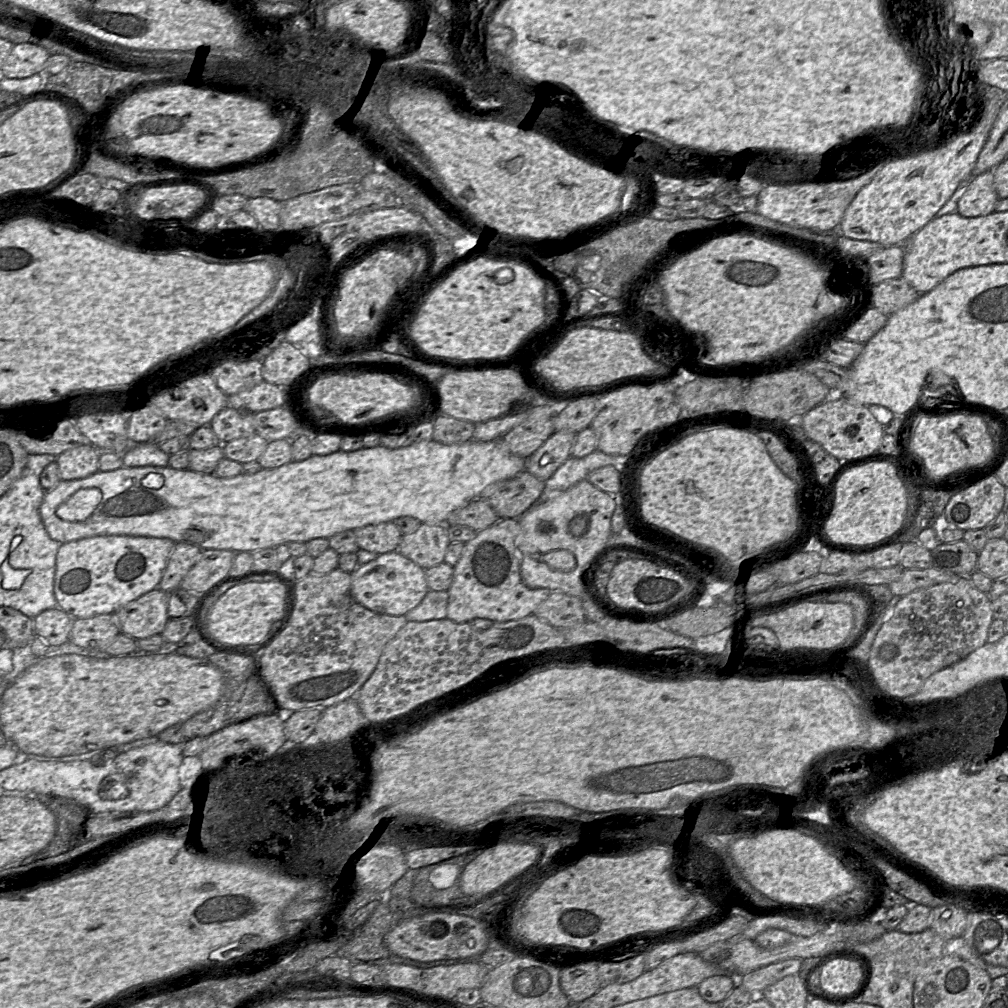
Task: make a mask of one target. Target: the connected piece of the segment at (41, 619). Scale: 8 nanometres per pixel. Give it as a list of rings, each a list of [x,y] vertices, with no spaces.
[[[56,607],[45,610],[33,620],[36,635],[51,647],[58,647],[70,641],[75,618],[61,608]]]

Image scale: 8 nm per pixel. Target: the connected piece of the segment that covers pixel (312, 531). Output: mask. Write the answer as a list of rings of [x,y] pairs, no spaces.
[[[434,440],[413,443],[398,449],[383,446],[362,448],[357,451],[337,451],[329,455],[312,455],[308,459],[290,462],[277,468],[261,469],[255,474],[242,473],[232,478],[220,478],[214,474],[205,474],[186,470],[176,470],[170,467],[120,467],[112,471],[97,471],[93,475],[77,480],[60,480],[52,489],[45,492],[40,507],[40,516],[49,536],[59,542],[67,543],[83,538],[105,535],[125,535],[169,538],[175,543],[187,542],[200,547],[202,550],[231,550],[233,552],[250,552],[291,542],[308,542],[315,538],[330,538],[335,534],[350,529],[358,529],[372,524],[395,521],[397,518],[411,516],[425,524],[446,524],[448,516],[457,509],[466,506],[476,498],[481,498],[483,491],[490,485],[510,479],[525,470],[525,459],[511,453],[508,446],[501,440],[479,442],[471,440],[462,444],[444,445]]]

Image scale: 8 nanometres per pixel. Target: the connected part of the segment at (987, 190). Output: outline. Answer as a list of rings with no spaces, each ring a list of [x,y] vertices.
[[[988,171],[971,178],[969,187],[958,202],[956,212],[965,218],[987,216],[995,212],[998,201],[993,171]]]

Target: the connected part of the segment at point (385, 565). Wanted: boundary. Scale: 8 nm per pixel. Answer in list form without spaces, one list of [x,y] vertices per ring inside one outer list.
[[[398,551],[380,554],[376,559],[358,565],[351,573],[353,598],[369,610],[380,614],[405,616],[421,603],[428,591],[425,570]]]

